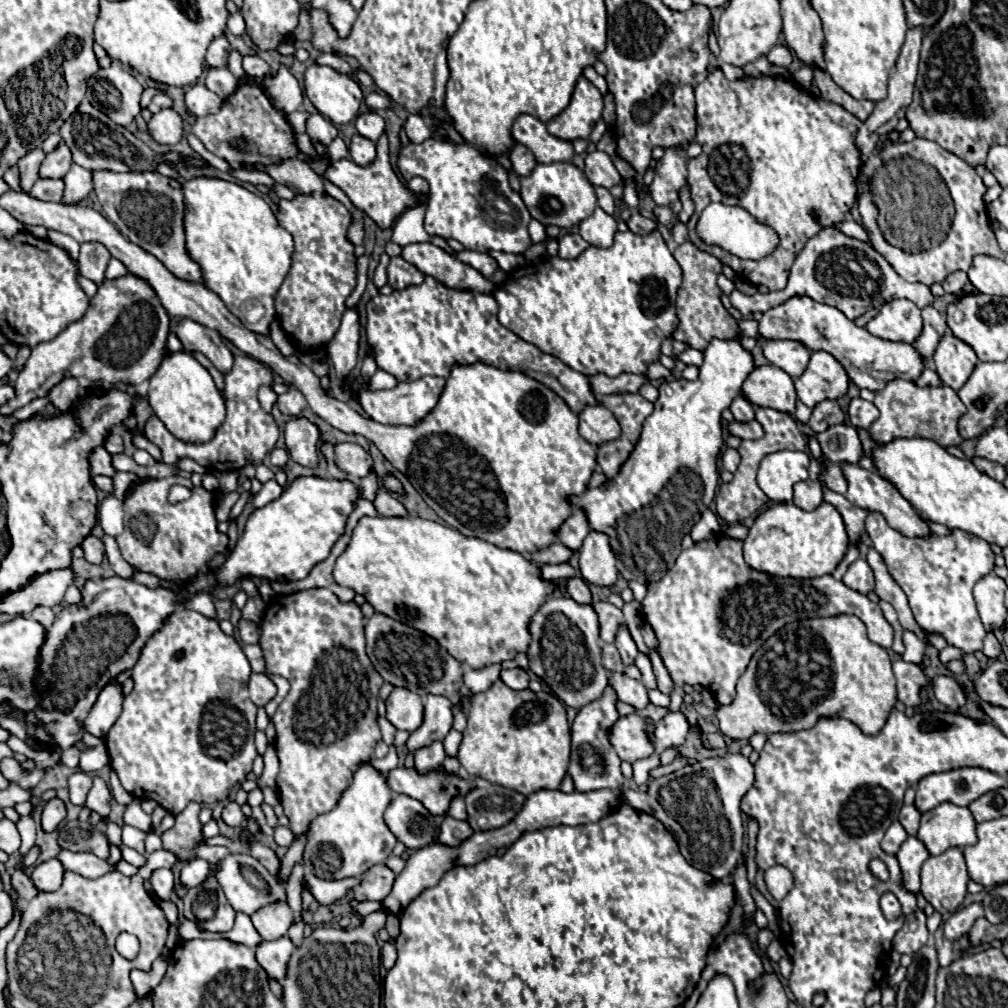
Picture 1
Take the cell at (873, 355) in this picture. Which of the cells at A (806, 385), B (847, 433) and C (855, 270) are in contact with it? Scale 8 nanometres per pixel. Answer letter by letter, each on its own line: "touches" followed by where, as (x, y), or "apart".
A: touches (837, 361)
B: apart
C: touches (815, 301)

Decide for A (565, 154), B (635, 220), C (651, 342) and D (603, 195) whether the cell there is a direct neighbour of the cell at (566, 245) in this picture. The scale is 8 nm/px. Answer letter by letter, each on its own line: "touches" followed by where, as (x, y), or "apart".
A: apart
B: apart
C: touches (574, 257)
D: apart

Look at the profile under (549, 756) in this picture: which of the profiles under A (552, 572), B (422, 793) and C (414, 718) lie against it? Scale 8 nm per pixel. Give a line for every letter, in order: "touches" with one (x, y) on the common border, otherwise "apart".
A: apart
B: touches (472, 776)
C: apart

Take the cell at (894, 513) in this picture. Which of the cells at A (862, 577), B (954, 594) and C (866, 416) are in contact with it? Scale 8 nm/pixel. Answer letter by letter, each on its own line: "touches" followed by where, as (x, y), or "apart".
A: apart
B: touches (897, 529)
C: apart

